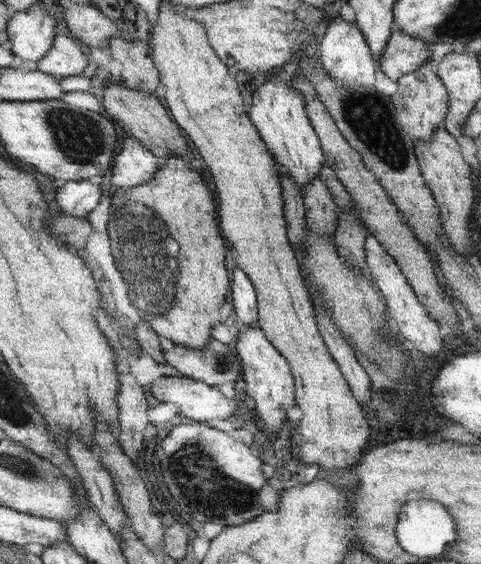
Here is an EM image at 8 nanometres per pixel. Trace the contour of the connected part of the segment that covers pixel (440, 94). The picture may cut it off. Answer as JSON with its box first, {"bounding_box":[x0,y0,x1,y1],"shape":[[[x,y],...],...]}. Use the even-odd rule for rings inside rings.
{"bounding_box":[393,61,449,142],"shape":[[[426,61],[418,70],[406,73],[397,81],[397,91],[393,96],[393,104],[398,112],[398,120],[408,132],[408,136],[416,142],[418,140],[432,140],[434,132],[445,126],[446,118],[448,118],[449,89],[442,80],[442,77],[434,72],[432,62]]]}

